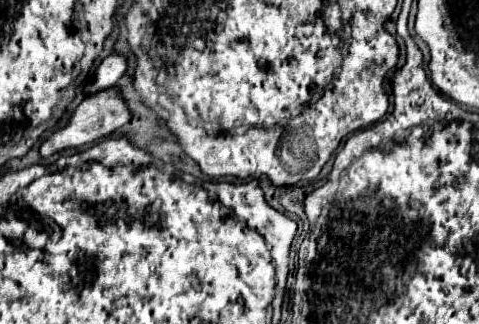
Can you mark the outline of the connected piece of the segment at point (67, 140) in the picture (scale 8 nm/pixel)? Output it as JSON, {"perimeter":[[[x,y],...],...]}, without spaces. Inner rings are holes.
{"perimeter":[[[107,89],[107,91],[101,91],[101,93],[95,93],[91,97],[85,97],[81,101],[81,105],[73,111],[69,123],[55,131],[51,137],[47,137],[41,147],[39,147],[39,153],[41,157],[51,157],[59,151],[65,151],[65,149],[77,149],[77,147],[83,147],[83,145],[89,145],[89,143],[95,143],[107,135],[111,135],[113,131],[117,131],[119,127],[127,125],[131,119],[131,113],[127,109],[127,105],[117,97],[117,93],[113,89]]]}

